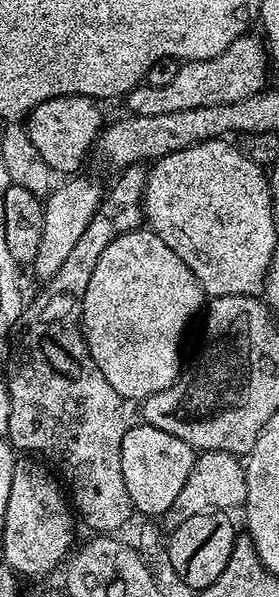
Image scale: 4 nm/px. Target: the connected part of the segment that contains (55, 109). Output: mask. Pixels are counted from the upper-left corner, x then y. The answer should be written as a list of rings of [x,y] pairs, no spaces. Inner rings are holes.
[[[66,95],[45,101],[31,110],[25,126],[29,141],[41,161],[60,173],[78,172],[87,154],[96,146],[105,123],[105,119],[99,116],[99,107],[100,104],[87,95]]]

